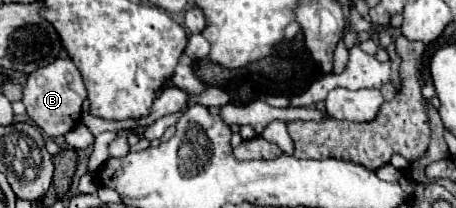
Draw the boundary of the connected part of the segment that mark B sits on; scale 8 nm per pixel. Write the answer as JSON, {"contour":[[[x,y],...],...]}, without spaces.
{"contour":[[[55,59],[53,63],[33,71],[23,89],[23,103],[29,117],[49,137],[61,137],[69,133],[81,119],[81,105],[87,99],[83,77],[71,59]]]}

